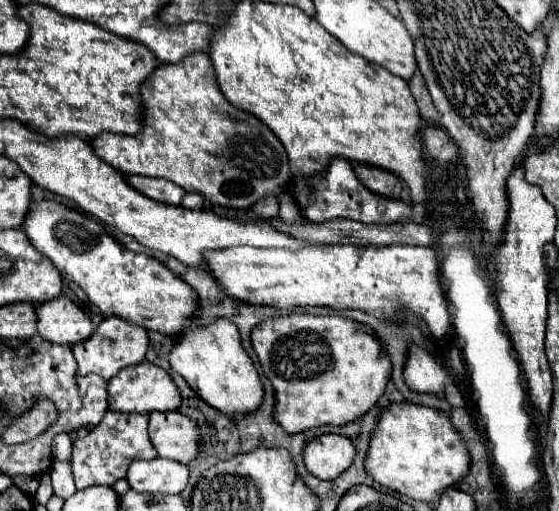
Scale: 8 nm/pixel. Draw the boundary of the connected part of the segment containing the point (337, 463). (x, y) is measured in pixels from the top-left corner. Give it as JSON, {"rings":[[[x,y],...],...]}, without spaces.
{"rings":[[[324,434],[308,442],[304,462],[310,474],[320,480],[334,480],[344,474],[356,456],[356,446],[350,438],[340,434]]]}

